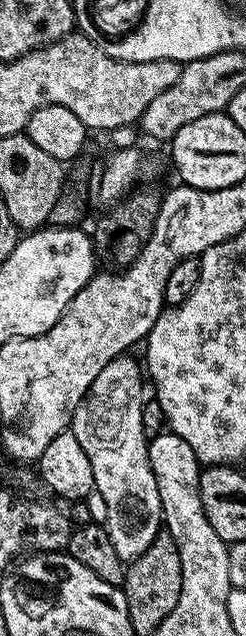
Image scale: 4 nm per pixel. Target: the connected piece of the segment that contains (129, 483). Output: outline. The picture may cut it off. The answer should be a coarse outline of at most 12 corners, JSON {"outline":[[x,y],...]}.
{"outline":[[117,355],[69,425],[116,553],[164,527],[144,433],[144,371]]}

